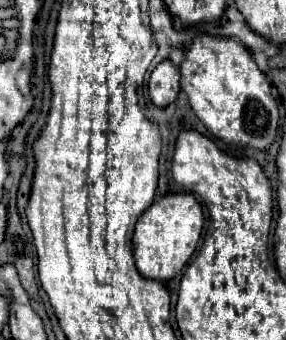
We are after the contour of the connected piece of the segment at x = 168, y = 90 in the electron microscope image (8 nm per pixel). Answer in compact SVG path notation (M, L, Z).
M163 60L149 78L149 94L155 106L165 108L167 104L175 102L179 94L179 68L171 60Z

